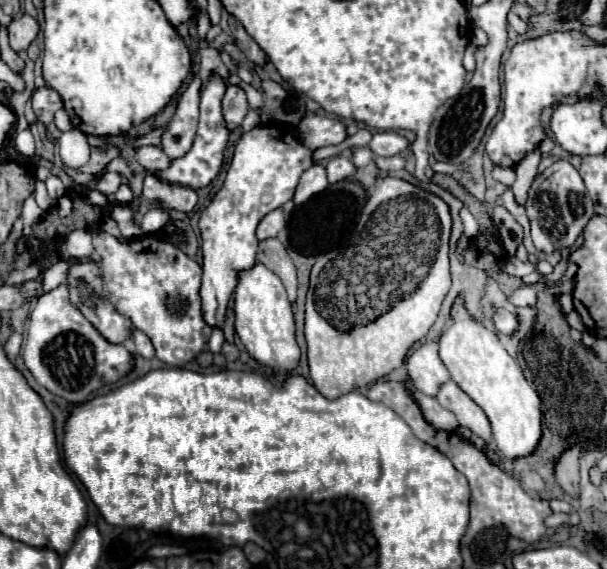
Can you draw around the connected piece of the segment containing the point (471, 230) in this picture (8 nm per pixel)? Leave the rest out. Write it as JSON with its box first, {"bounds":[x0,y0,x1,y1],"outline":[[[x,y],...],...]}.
{"bounds":[460,208,480,239],"outline":[[[467,208],[461,210],[460,216],[464,225],[464,235],[469,239],[477,238],[480,235],[480,230],[474,216]]]}

